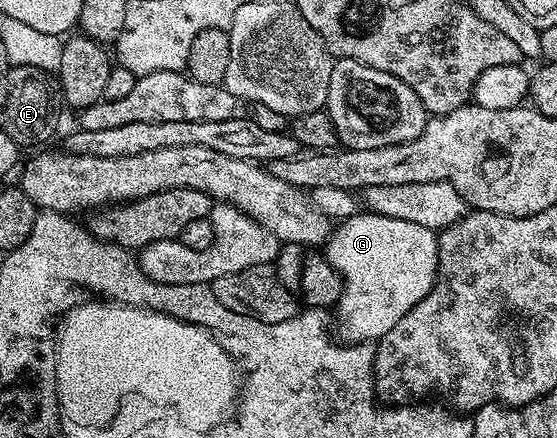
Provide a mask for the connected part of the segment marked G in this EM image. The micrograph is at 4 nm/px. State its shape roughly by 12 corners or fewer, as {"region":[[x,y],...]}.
{"region":[[360,211],[324,246],[336,333],[377,343],[438,277],[438,233]]}

